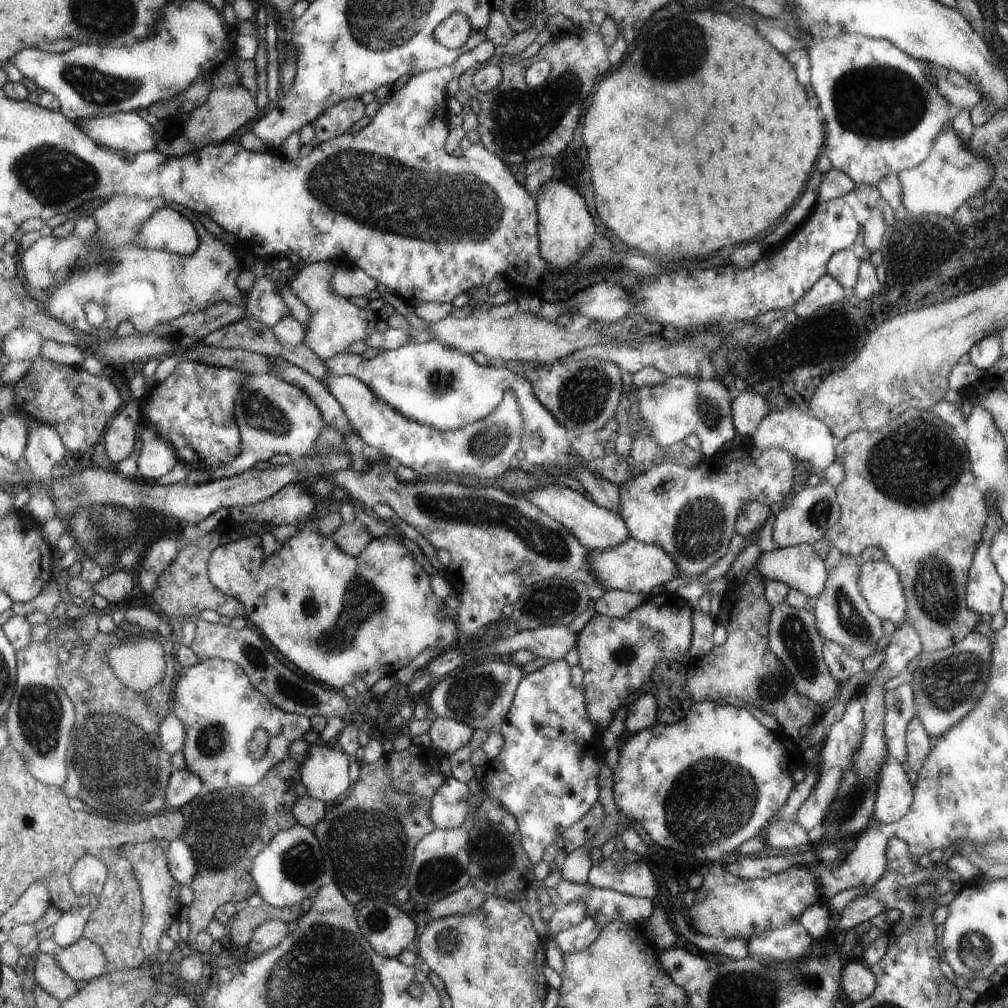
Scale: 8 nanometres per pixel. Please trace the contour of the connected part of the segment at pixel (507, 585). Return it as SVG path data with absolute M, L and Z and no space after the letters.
M386 454L383 461L373 463L368 470L357 472L353 469L341 469L332 476L335 487L350 494L351 499L359 502L363 510L369 512L379 502L387 504L437 551L442 548L451 554L449 568L465 582L469 580L473 584L473 594L467 592L465 596L458 596L461 604L454 610L463 642L474 639L475 632L483 626L487 628L498 624L501 608L519 600L521 593L535 581L567 579L582 582L586 586L588 597L593 601L605 592L588 570L588 550L564 526L525 499L509 495L493 484L472 485L464 481L438 478L423 482L419 478L415 482L406 483L399 480Z

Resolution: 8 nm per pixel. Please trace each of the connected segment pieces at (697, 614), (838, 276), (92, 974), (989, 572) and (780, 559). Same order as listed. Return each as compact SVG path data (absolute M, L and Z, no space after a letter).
M699 608L692 609L692 633L686 656L690 661L700 659L709 654L714 644L711 642L711 635L717 624L716 619L704 614Z
M849 247L834 252L825 263L826 273L848 293L855 284L860 260Z
M85 937L64 949L59 948L53 955L67 974L75 980L84 980L88 983L108 970L105 951L99 944Z
M993 520L990 526L984 526L980 544L976 546L972 564L967 569L964 586L965 606L978 615L990 614L991 617L1000 609L1000 598L1004 587L988 555L990 540L996 530L997 526Z
M809 543L763 551L754 569L764 582L785 583L809 598L821 592L828 575L823 568L823 561Z

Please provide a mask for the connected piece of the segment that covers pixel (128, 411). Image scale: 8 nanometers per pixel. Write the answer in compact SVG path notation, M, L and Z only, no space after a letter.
M131 399L124 408L110 420L104 432L106 454L113 466L123 462L134 453L137 444L137 424L141 420L141 400Z

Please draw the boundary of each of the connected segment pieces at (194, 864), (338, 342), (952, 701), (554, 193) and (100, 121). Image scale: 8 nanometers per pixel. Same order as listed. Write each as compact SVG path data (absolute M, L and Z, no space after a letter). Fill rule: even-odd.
M183 838L170 841L168 848L170 871L181 884L190 885L199 872L199 863L194 848Z
M319 261L305 264L298 274L290 279L291 290L307 305L311 320L306 330L303 344L308 346L324 361L341 353L349 353L348 348L354 342L363 342L376 330L380 318L378 311L373 312L368 307L358 307L347 297L335 294L331 288L337 263L334 261Z
M971 631L954 645L927 653L919 652L908 668L909 680L917 683L913 695L915 715L932 737L961 720L976 704L985 688L991 640Z
M549 179L536 192L536 235L538 236L539 256L546 262L548 273L555 270L565 272L593 241L593 222L585 208L583 198L568 184Z
M131 111L93 117L78 123L81 130L100 145L136 155L156 150L155 133L152 125L142 113Z

